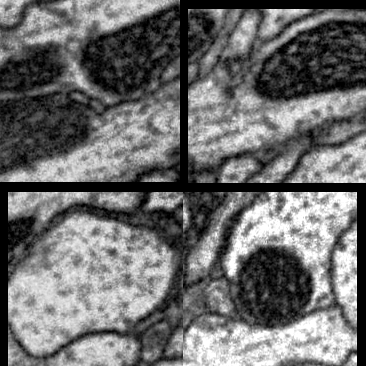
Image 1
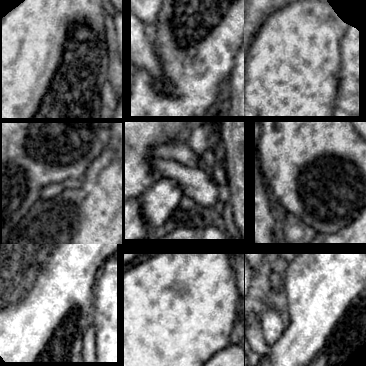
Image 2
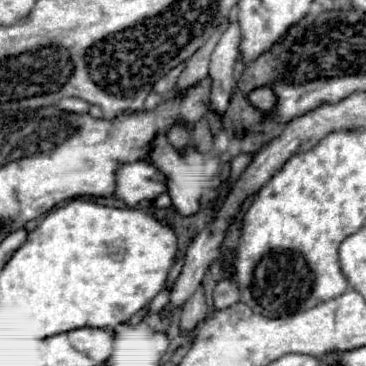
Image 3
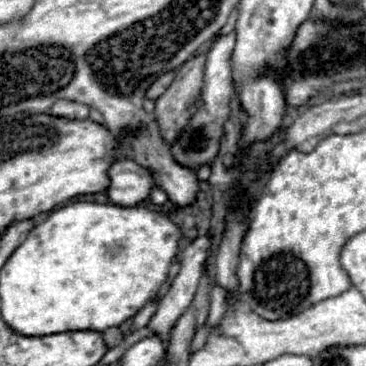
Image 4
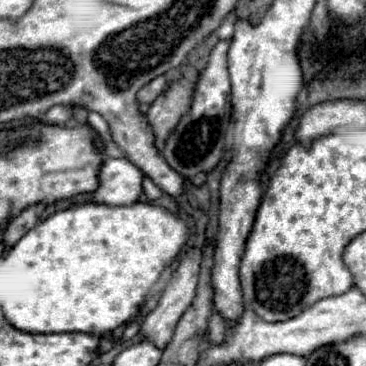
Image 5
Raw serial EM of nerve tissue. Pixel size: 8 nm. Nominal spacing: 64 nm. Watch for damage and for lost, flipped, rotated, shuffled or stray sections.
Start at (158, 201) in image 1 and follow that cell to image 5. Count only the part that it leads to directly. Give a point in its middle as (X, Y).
(121, 182)

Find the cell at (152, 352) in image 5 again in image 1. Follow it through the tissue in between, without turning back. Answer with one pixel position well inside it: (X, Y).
(181, 339)

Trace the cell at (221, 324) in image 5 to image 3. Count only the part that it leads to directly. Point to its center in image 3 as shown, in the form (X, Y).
(226, 294)

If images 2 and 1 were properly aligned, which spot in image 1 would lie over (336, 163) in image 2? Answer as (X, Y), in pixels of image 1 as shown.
(293, 272)

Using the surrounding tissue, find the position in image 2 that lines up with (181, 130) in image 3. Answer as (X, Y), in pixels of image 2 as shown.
(149, 139)

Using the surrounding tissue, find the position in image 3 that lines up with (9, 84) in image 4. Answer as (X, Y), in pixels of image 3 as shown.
(9, 84)

